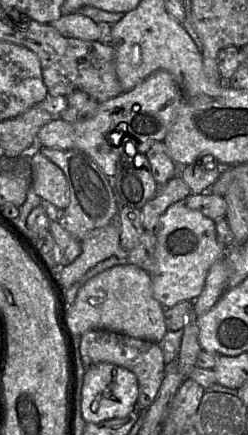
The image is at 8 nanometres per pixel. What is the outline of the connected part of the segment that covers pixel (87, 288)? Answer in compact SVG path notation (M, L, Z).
M128 263L116 265L89 279L79 289L73 304L68 305L67 323L75 337L93 329L105 329L159 343L168 332L164 309L153 296L149 273Z

